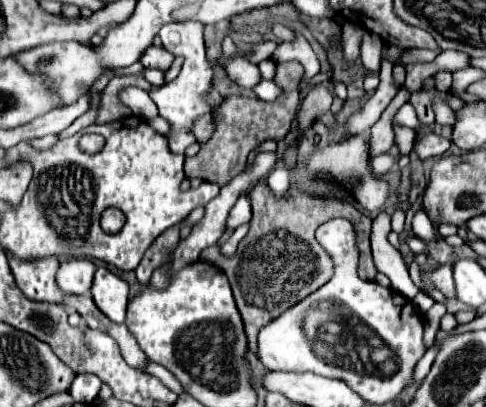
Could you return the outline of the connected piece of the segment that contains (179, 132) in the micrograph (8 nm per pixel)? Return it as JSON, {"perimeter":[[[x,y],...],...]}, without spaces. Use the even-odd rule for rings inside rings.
{"perimeter":[[[187,20],[187,22],[179,22],[179,24],[167,24],[161,28],[159,32],[159,38],[163,40],[163,46],[165,50],[169,50],[173,56],[183,56],[185,58],[185,64],[179,72],[179,76],[161,86],[161,88],[153,88],[149,90],[149,96],[151,100],[157,104],[159,108],[159,116],[165,118],[167,122],[171,122],[171,134],[167,136],[169,138],[169,146],[171,146],[171,152],[175,154],[185,154],[185,150],[195,142],[195,136],[191,134],[191,126],[193,126],[193,120],[201,114],[207,114],[211,112],[213,108],[203,100],[201,94],[209,92],[211,90],[211,82],[213,82],[213,68],[211,64],[207,62],[205,58],[205,44],[203,44],[203,24],[199,22],[193,22],[193,20]]]}

